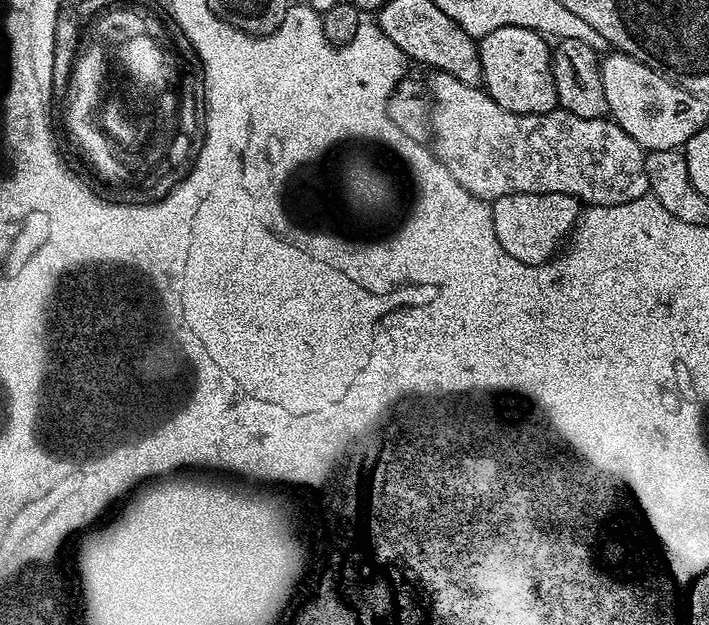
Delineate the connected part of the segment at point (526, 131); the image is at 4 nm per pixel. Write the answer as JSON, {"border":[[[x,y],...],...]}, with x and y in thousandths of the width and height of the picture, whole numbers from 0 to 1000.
{"border":[[[616,114],[614,123],[615,130],[611,131],[609,138],[606,136],[608,152],[611,155],[615,152],[615,163],[612,157],[612,165],[606,173],[606,205],[611,213],[615,210],[615,226],[608,226],[606,235],[615,245],[615,251],[629,266],[629,272],[635,272],[635,278],[640,278],[640,285],[649,293],[649,299],[656,301],[659,307],[669,310],[674,318],[693,323],[714,310],[804,310],[817,317],[825,328],[839,330],[843,326],[882,326],[883,323],[894,323],[894,317],[915,312],[914,280],[908,258],[910,238],[904,237],[900,227],[894,227],[894,221],[889,221],[889,214],[883,214],[883,208],[877,208],[867,192],[862,189],[849,192],[815,189],[794,176],[760,182],[721,179],[708,170],[702,170],[702,163],[697,163],[681,139],[664,141],[664,133],[660,128],[647,128],[635,115]]]}

